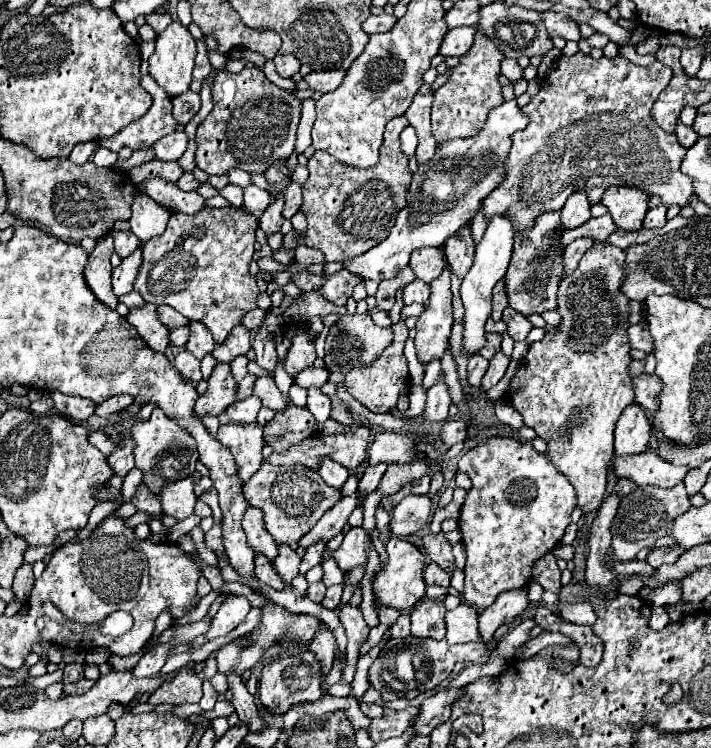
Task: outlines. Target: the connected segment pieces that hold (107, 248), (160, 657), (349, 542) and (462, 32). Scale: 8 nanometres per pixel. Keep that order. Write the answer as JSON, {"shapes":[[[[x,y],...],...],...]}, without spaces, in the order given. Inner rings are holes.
{"shapes":[[[[105,235],[97,241],[93,253],[89,253],[85,267],[85,281],[99,301],[115,309],[117,297],[111,291],[111,269],[113,269],[109,263],[111,255],[113,255],[113,237]]],[[[165,643],[165,645],[157,645],[155,649],[151,649],[149,653],[145,653],[143,657],[141,657],[141,661],[137,663],[137,667],[131,671],[131,675],[135,675],[135,677],[151,677],[151,675],[155,675],[155,673],[159,673],[159,669],[165,665],[165,661],[167,661],[167,651],[169,651],[169,643]]],[[[351,527],[337,551],[330,553],[324,550],[321,562],[331,555],[339,563],[341,571],[349,573],[355,567],[367,565],[367,547],[369,545],[371,545],[369,533],[363,527]]],[[[455,27],[455,29],[449,29],[447,35],[443,37],[443,43],[441,43],[441,49],[439,53],[445,55],[445,57],[461,57],[469,51],[469,47],[473,47],[473,37],[475,37],[475,27]]]]}

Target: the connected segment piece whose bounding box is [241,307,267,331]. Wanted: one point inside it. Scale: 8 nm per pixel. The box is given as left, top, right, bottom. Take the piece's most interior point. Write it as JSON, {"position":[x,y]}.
{"position":[254,319]}

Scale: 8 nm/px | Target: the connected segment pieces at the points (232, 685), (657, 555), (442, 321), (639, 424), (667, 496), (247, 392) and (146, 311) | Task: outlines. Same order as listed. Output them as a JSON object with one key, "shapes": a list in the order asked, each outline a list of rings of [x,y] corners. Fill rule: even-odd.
{"shapes":[[[[235,671],[227,673],[227,685],[233,691],[233,699],[231,705],[235,707],[239,719],[249,721],[251,723],[251,731],[259,731],[265,727],[263,719],[257,713],[257,705],[255,705],[255,697],[247,691],[241,675],[235,675]]],[[[657,547],[657,549],[651,549],[649,555],[647,555],[647,563],[651,567],[661,567],[663,563],[675,563],[677,557],[683,553],[683,547]]],[[[449,263],[443,269],[443,273],[431,283],[431,297],[429,305],[417,319],[417,335],[415,335],[415,347],[417,355],[423,363],[431,359],[439,359],[449,345],[453,315],[451,315],[451,291],[449,291],[449,277],[451,269]]],[[[639,403],[627,405],[615,427],[615,455],[647,451],[649,427],[651,425],[643,407],[639,407]]],[[[653,485],[647,487],[637,487],[631,495],[625,495],[621,499],[619,511],[613,519],[613,557],[617,561],[631,561],[635,559],[635,553],[639,553],[645,547],[651,547],[657,539],[667,535],[667,527],[671,527],[671,519],[675,519],[675,515],[681,515],[683,511],[691,509],[691,501],[689,495],[681,485],[673,487],[673,489],[659,489]]],[[[248,374],[239,382],[236,401],[243,400],[252,395],[253,383],[255,382],[255,379],[256,376],[254,374]]],[[[153,303],[131,307],[125,319],[139,331],[139,335],[153,351],[165,351],[169,345],[169,329],[159,321],[157,307]]]]}

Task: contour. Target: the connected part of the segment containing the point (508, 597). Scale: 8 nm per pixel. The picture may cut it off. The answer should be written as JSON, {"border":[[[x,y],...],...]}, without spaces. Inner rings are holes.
{"border":[[[527,587],[513,589],[513,591],[503,591],[503,595],[499,595],[495,599],[495,603],[491,607],[487,607],[479,615],[479,631],[481,631],[481,637],[485,641],[491,641],[495,629],[499,625],[503,625],[503,623],[509,623],[519,613],[523,613],[527,609],[527,605],[529,605]]]}

